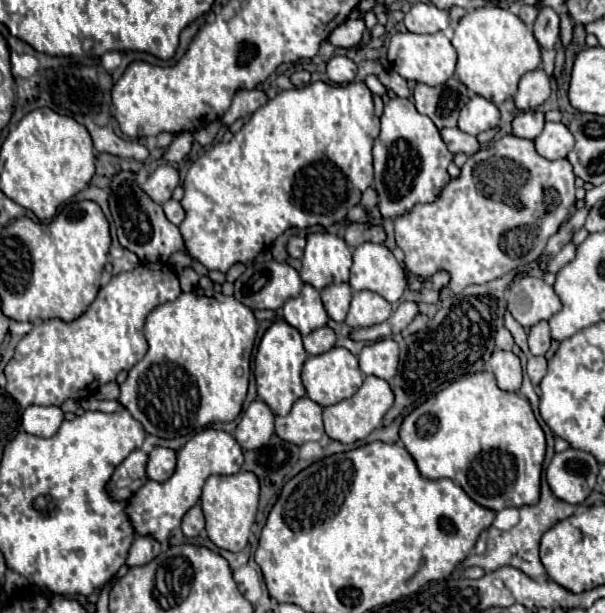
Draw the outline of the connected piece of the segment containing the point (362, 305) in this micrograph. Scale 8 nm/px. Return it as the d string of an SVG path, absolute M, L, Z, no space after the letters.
M369 290L353 292L351 308L345 322L351 328L369 328L379 322L385 322L391 312L391 304L385 298L379 298L379 294L371 294Z

